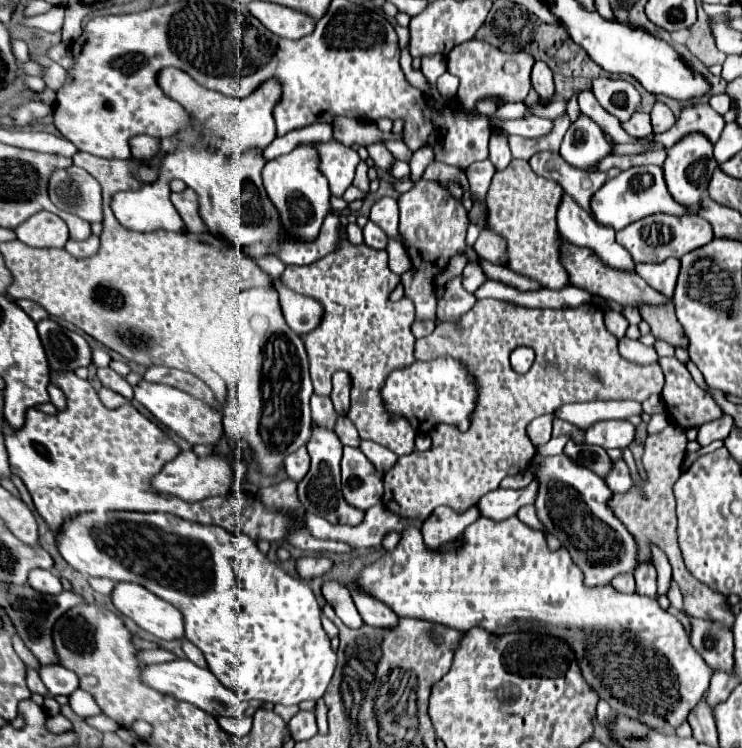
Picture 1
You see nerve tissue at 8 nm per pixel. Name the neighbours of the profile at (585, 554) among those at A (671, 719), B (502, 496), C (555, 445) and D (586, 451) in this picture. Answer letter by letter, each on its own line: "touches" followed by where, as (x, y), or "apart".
A: touches (582, 570)
B: touches (537, 490)
C: touches (549, 456)
D: touches (583, 466)

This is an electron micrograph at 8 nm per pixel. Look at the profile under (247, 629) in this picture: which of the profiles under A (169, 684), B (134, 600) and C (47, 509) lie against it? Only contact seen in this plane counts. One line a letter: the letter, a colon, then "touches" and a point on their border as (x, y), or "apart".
A: touches (224, 684)
B: touches (160, 598)
C: touches (160, 512)

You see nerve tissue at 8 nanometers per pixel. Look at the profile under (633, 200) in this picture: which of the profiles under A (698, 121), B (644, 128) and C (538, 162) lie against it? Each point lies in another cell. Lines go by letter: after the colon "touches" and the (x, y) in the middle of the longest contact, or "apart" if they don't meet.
A: apart
B: apart
C: touches (594, 194)

